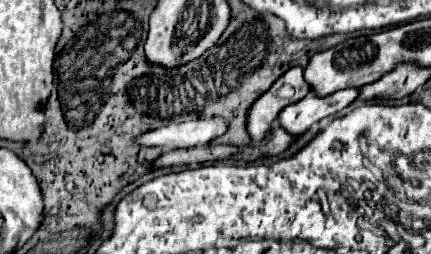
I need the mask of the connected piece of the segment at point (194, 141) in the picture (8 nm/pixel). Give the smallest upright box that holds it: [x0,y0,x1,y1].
[138,117,228,149]

